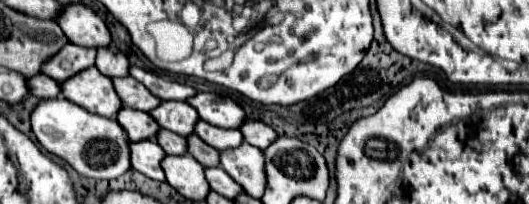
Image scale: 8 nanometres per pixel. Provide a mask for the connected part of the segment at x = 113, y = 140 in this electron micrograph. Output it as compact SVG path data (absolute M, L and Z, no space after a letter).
M62 96L56 100L40 100L30 118L38 142L50 154L66 160L78 174L94 180L114 180L130 170L130 140L114 118L88 114L84 108Z

